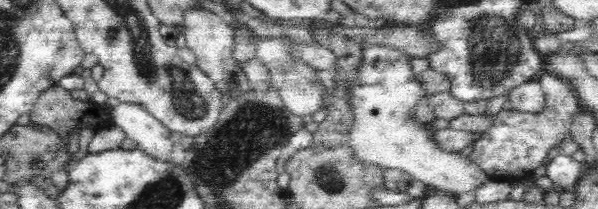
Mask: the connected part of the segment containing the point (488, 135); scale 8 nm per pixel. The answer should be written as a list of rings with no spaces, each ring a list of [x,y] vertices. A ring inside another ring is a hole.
[[[549,73],[539,79],[545,103],[539,113],[523,113],[503,109],[494,115],[493,123],[474,141],[469,160],[481,168],[491,179],[518,181],[528,178],[551,149],[570,137],[574,117],[581,111],[581,102],[571,86]]]

